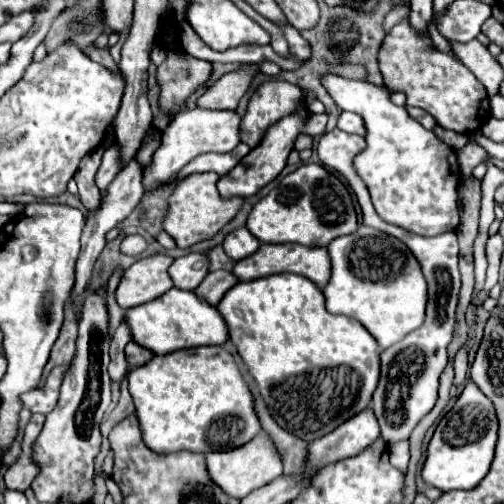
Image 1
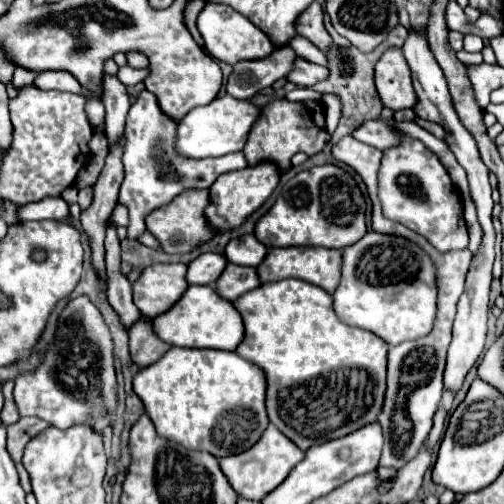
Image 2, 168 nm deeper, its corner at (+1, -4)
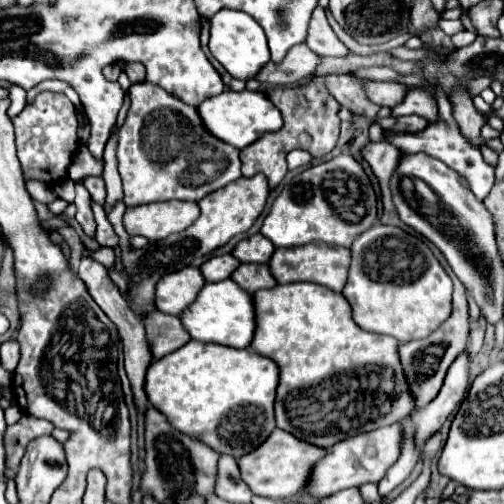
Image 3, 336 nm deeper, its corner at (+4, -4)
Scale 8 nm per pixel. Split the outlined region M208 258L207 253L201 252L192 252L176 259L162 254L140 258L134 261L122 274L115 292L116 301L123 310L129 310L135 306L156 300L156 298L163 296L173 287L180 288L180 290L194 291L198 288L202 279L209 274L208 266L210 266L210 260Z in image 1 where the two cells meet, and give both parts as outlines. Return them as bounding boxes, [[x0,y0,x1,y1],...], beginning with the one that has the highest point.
[[169,252,210,290],[115,254,174,310]]

